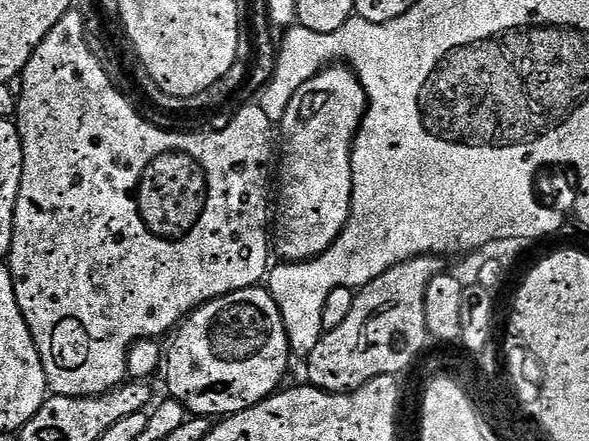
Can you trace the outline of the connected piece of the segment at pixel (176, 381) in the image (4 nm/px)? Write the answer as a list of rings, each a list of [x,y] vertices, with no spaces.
[[[264,285],[247,287],[197,307],[171,339],[172,348],[166,351],[167,394],[196,417],[242,413],[281,390],[280,382],[288,371],[288,334],[282,313]]]

